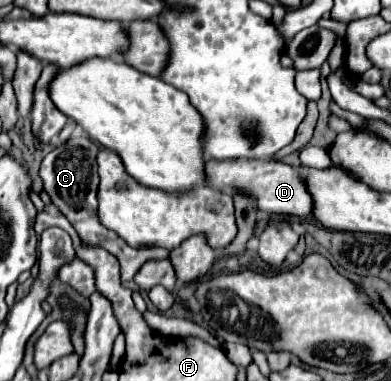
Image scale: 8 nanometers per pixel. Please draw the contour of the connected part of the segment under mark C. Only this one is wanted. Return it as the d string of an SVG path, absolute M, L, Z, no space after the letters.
M73 135L67 143L55 147L51 153L45 155L39 175L43 179L43 187L49 193L53 205L71 221L79 237L89 245L101 245L113 253L121 263L121 281L131 281L135 273L141 269L143 263L149 259L165 259L169 255L167 249L135 249L127 245L115 231L107 229L97 215L97 187L99 187L99 173L97 173L97 153L99 143L89 139L87 135Z

